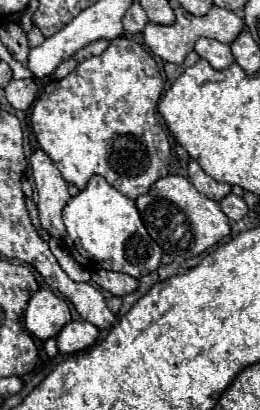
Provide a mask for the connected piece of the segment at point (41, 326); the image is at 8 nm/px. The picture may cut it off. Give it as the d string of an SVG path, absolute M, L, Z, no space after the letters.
M38 289L24 313L26 329L34 337L46 341L50 337L56 337L66 323L70 323L70 309L64 297L56 295L50 289Z

